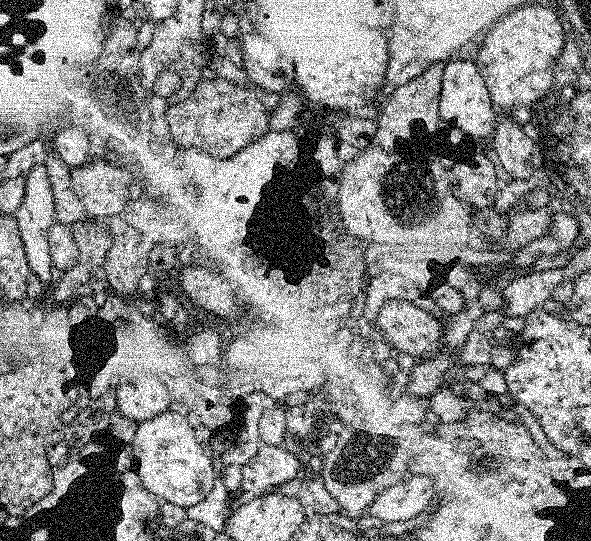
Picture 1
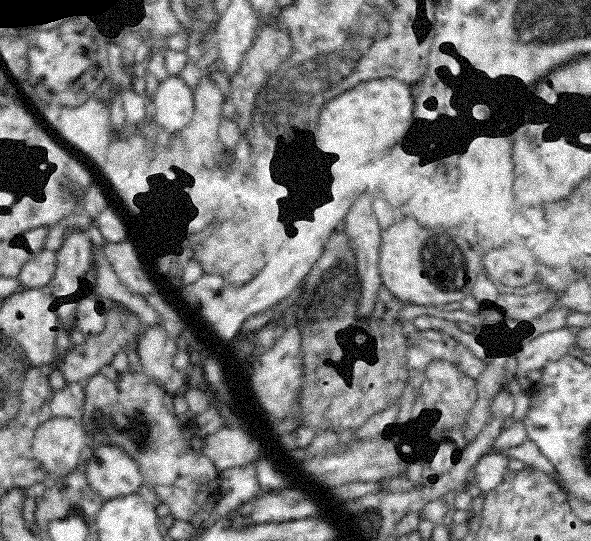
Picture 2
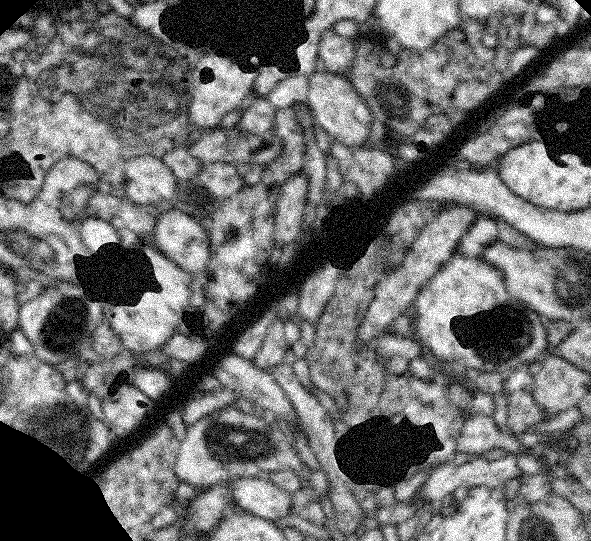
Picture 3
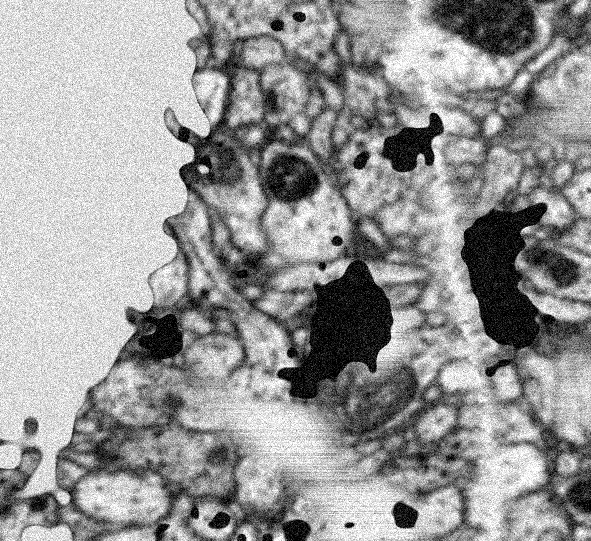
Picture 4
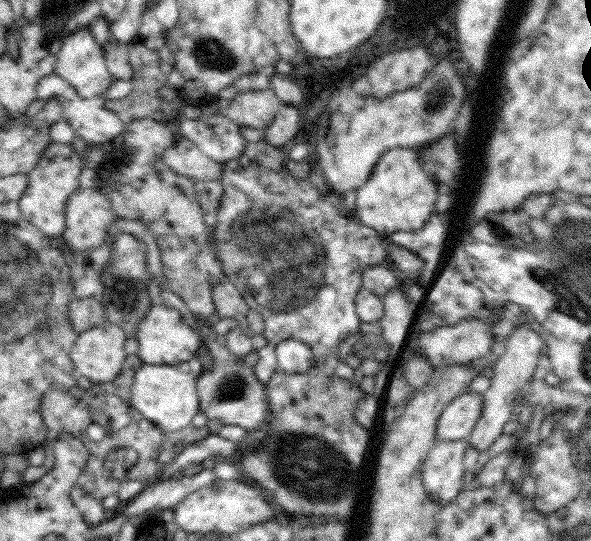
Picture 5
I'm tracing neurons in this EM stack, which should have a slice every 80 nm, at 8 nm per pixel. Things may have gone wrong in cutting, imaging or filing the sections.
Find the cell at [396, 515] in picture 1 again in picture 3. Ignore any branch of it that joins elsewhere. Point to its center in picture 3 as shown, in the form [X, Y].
[264, 500]

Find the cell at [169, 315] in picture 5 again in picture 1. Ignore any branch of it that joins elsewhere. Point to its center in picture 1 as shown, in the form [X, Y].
[141, 395]

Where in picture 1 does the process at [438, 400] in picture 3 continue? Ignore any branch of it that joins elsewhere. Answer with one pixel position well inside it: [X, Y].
[388, 286]

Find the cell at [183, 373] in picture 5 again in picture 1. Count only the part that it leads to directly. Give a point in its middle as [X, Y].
[173, 464]

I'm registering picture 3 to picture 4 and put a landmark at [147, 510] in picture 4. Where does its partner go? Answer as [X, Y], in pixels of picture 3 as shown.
[383, 17]

